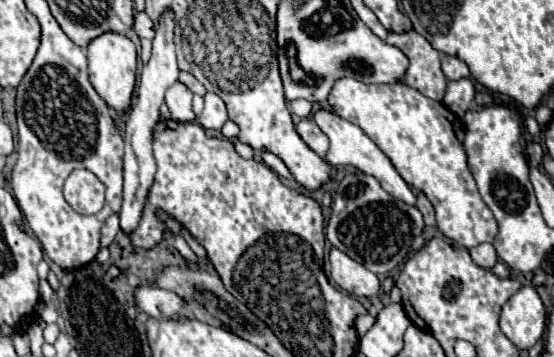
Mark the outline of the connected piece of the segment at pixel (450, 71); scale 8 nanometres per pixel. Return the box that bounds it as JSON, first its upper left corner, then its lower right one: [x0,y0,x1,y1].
[441,55,469,81]

